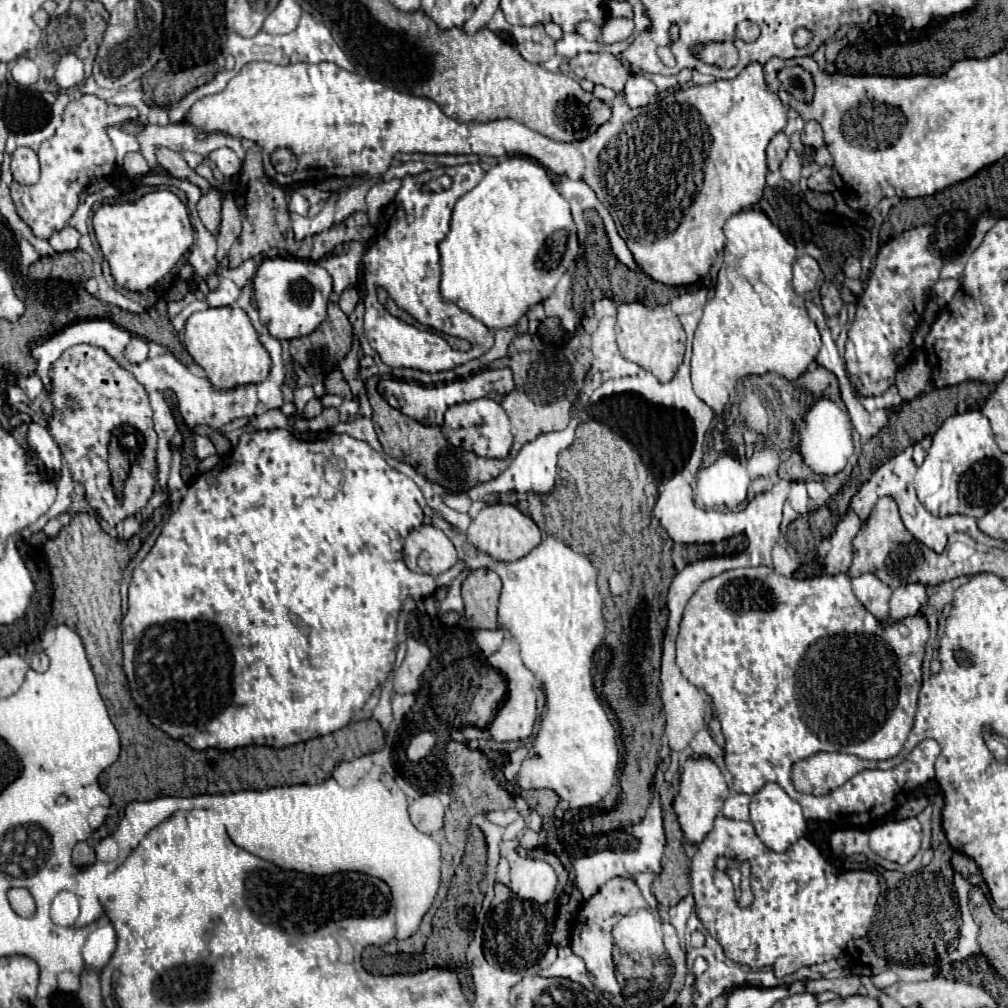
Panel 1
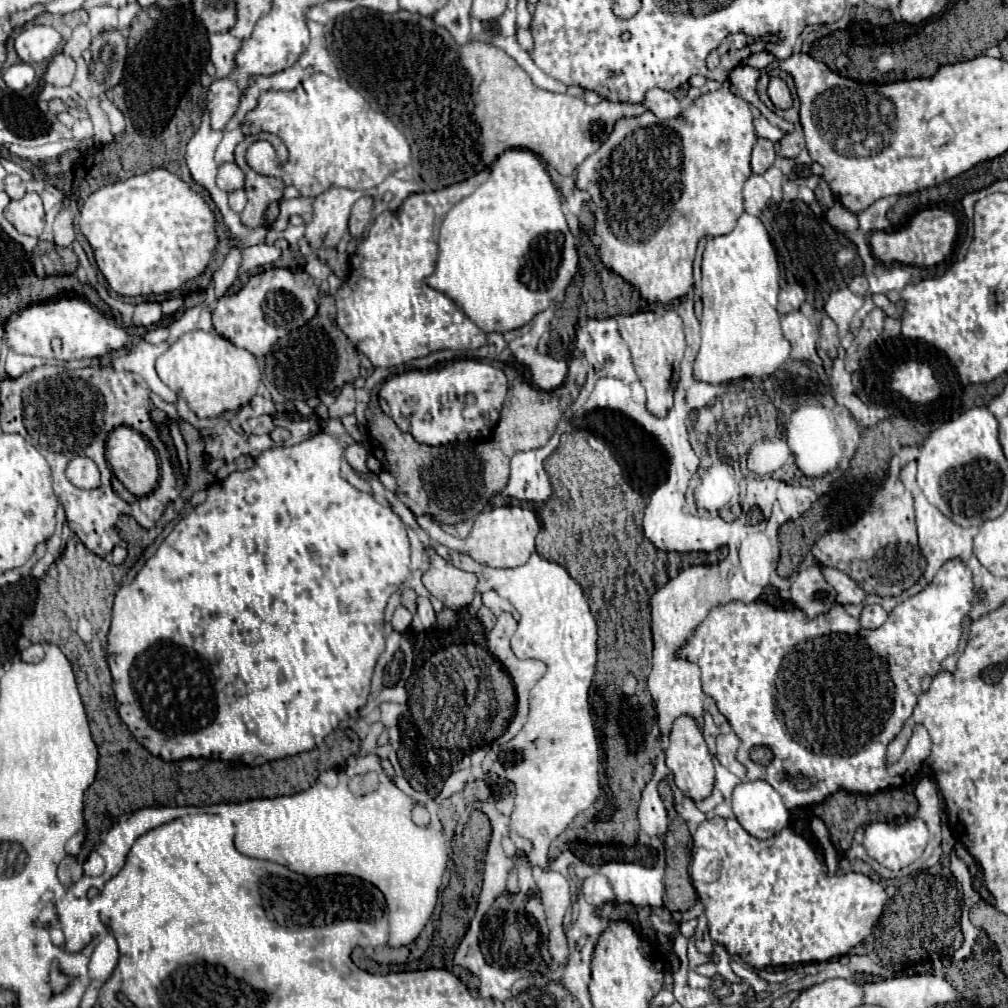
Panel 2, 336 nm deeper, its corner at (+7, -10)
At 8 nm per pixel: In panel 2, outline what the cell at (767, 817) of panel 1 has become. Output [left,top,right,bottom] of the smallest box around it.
[732,780,790,840]

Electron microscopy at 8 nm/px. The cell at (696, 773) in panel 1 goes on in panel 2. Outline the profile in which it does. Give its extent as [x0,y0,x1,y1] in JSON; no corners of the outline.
[666,716,714,802]

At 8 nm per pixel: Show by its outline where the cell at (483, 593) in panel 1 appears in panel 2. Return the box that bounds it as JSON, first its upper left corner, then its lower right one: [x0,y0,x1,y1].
[422,552,478,610]

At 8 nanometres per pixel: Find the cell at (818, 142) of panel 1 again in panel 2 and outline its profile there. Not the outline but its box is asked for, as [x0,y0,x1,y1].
[780,124,804,158]

